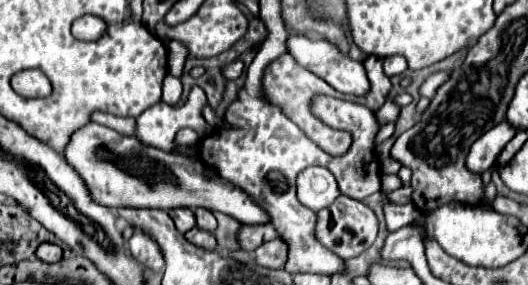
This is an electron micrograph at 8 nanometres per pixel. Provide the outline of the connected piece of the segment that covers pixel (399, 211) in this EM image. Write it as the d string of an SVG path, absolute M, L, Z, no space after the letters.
M384 196L384 214L386 214L386 226L388 226L388 230L396 232L402 226L412 224L420 216L420 210L416 210L414 204L396 206L396 204L388 202L388 198Z

